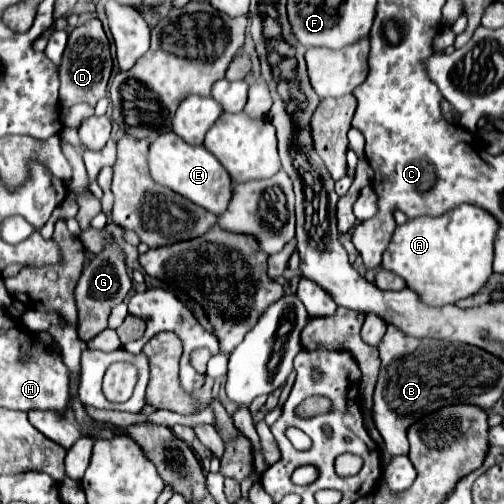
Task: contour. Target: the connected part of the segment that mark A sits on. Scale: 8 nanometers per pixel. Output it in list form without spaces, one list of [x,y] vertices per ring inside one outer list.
[[[462,204],[442,216],[414,218],[394,230],[390,246],[382,256],[382,268],[394,272],[430,306],[456,304],[476,294],[492,274],[494,236],[498,232],[494,216],[478,206]]]

